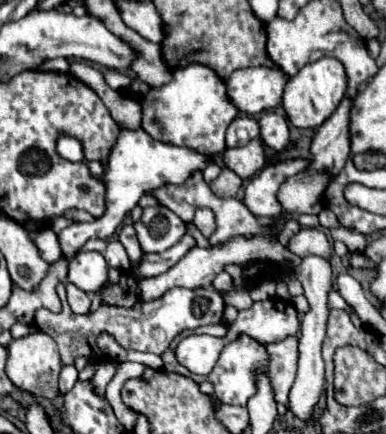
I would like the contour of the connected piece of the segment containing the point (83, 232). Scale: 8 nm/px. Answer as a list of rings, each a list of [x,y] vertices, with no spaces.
[[[123,129],[119,133],[119,139],[115,141],[109,157],[105,161],[87,161],[81,145],[67,135],[61,135],[57,141],[57,153],[61,157],[65,157],[67,161],[81,161],[89,167],[91,175],[99,181],[105,183],[105,213],[89,223],[71,223],[69,227],[65,227],[63,231],[59,231],[59,245],[63,251],[65,259],[75,257],[75,253],[81,249],[81,245],[91,239],[91,237],[99,237],[99,239],[109,239],[117,227],[121,225],[123,217],[137,205],[137,201],[141,199],[141,195],[145,195],[151,189],[157,189],[161,185],[167,183],[183,183],[193,171],[197,169],[205,169],[207,157],[201,153],[195,153],[187,147],[175,147],[175,145],[167,145],[161,141],[155,141],[149,133],[145,133],[145,129]]]

